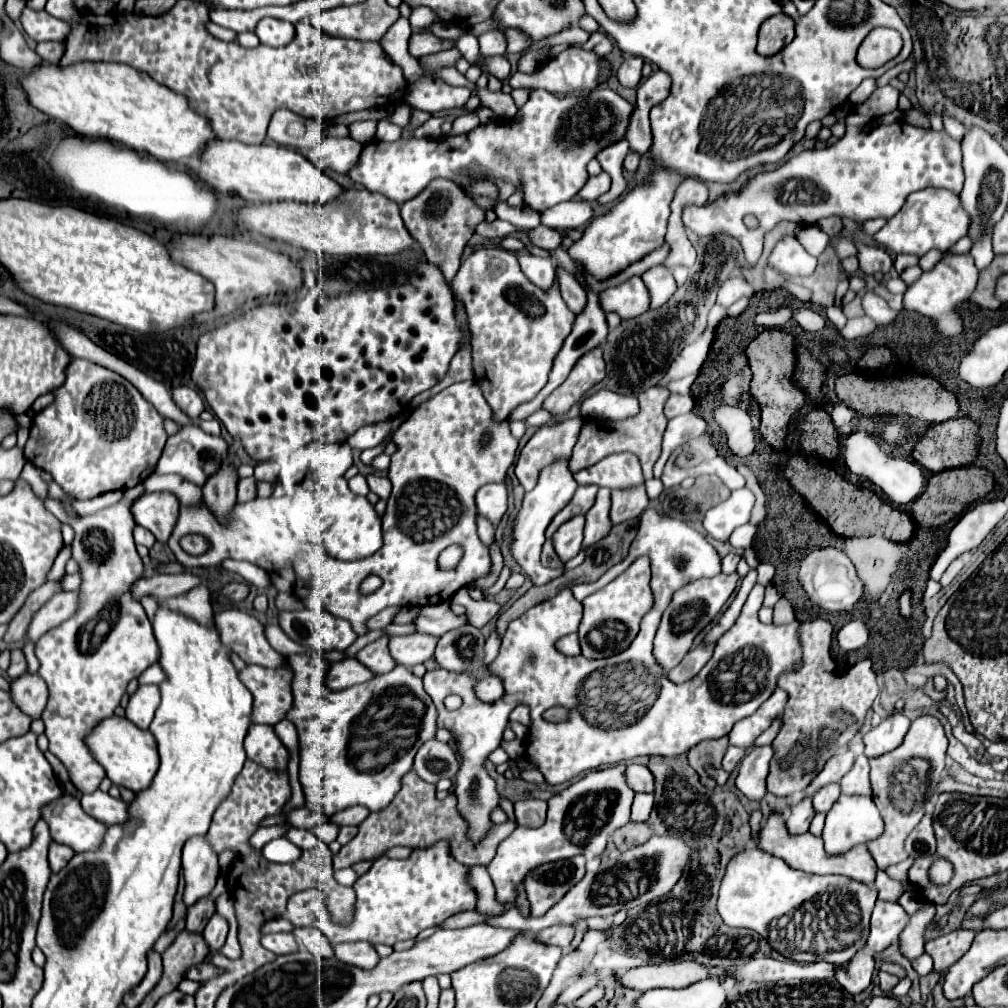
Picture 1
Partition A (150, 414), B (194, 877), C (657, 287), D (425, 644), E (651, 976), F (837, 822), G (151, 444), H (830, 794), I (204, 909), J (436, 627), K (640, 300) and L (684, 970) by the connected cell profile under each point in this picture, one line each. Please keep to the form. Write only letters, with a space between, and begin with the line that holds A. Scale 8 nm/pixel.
A G
B
C
D
E L
F
H
I
J
K

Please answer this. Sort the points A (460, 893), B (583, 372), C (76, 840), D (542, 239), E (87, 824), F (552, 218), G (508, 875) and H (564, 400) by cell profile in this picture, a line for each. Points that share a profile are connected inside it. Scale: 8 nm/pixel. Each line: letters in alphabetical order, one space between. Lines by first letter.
A
B H
C E
D
F
G

